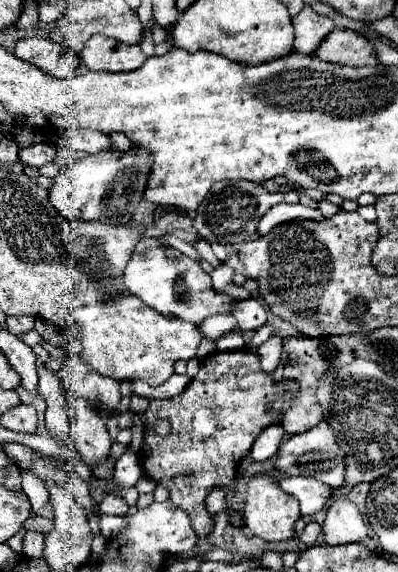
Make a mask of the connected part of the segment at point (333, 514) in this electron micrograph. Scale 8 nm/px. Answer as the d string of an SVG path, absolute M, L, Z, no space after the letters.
M339 500L329 506L323 532L327 544L363 542L367 538L367 526L363 522L361 512L355 504L347 500Z

